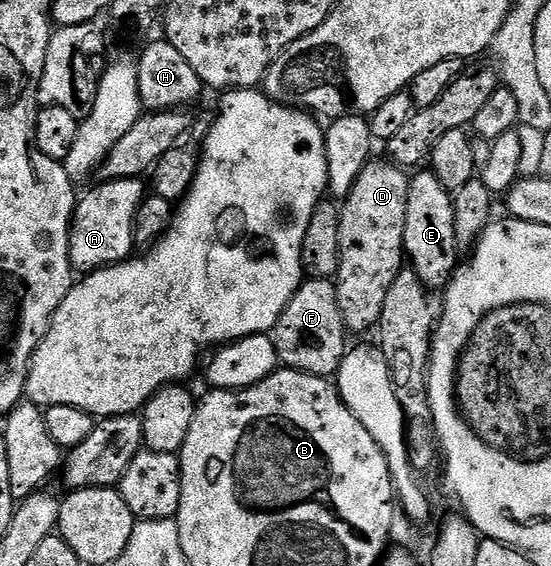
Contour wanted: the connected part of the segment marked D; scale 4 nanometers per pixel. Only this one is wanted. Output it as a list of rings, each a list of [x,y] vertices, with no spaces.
[[[369,162],[360,170],[359,177],[356,178],[355,185],[352,190],[347,194],[344,203],[340,208],[340,262],[338,263],[338,274],[333,277],[334,290],[336,292],[336,302],[340,310],[340,318],[342,325],[346,327],[347,333],[354,334],[354,332],[366,332],[375,327],[380,318],[380,310],[384,306],[384,297],[388,294],[389,287],[396,278],[396,274],[402,271],[404,267],[404,253],[402,247],[404,246],[404,210],[408,210],[408,186],[410,185],[410,176],[407,175],[403,169],[399,168],[396,164],[383,162],[383,164],[375,164]]]

